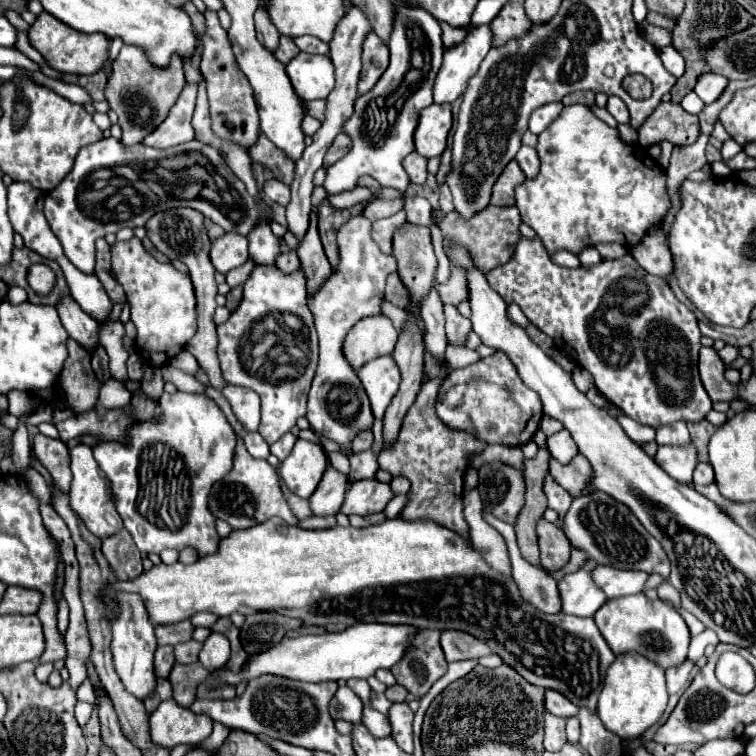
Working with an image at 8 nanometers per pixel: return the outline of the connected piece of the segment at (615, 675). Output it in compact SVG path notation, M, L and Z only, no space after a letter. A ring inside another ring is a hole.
M622 653L616 657L616 661L606 673L604 689L598 699L598 717L602 719L608 731L612 731L624 741L630 741L642 737L648 727L662 719L666 703L668 693L664 669L660 669L656 663L644 659L638 653Z

